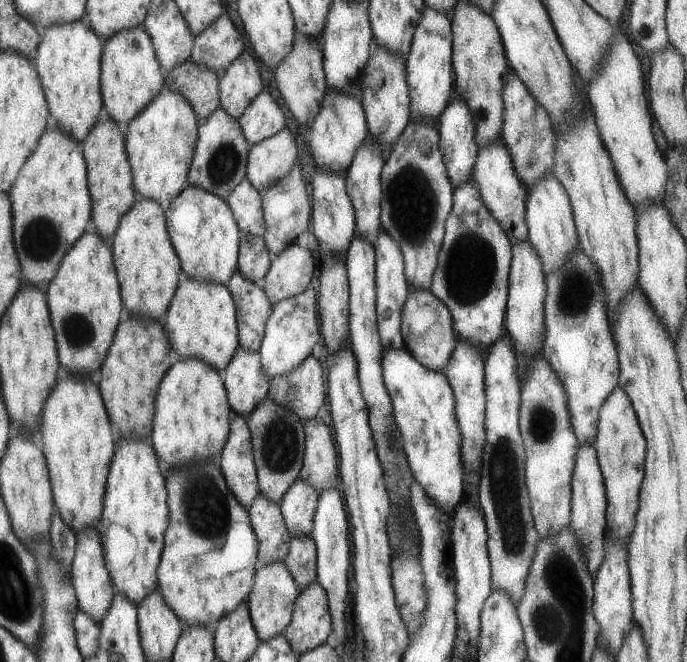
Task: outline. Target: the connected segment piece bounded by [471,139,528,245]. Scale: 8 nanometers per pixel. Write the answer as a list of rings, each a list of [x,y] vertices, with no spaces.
[[[501,140],[494,141],[483,148],[478,148],[472,170],[472,180],[476,184],[479,196],[491,216],[499,223],[509,242],[523,242],[528,237],[525,224],[526,190],[517,178],[511,164],[511,157]]]

